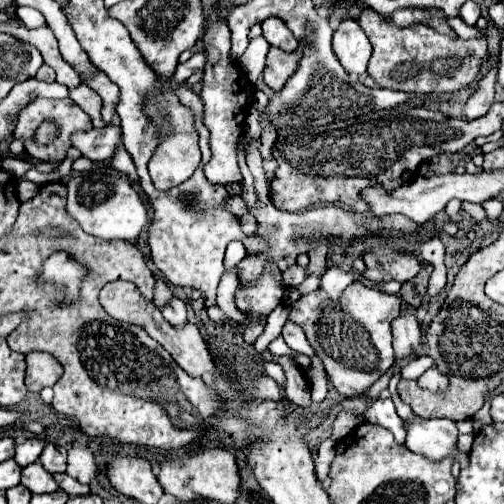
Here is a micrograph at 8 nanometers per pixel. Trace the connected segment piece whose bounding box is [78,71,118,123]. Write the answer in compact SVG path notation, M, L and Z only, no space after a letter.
M96 71L94 75L84 75L84 73L78 73L82 83L86 83L90 89L94 89L100 97L102 97L102 119L106 123L112 121L112 115L116 113L116 105L118 105L118 87L102 73L102 71Z

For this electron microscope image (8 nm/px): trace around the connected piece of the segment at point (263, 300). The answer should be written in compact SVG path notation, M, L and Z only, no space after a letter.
M270 267L258 283L236 291L236 307L242 313L268 315L282 301L282 295L284 291L280 287L280 273L276 267Z

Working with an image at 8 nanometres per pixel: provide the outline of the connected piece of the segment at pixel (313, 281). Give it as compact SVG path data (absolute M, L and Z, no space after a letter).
M311 275L308 276L298 287L297 289L300 291L301 296L308 294L319 287L321 276Z

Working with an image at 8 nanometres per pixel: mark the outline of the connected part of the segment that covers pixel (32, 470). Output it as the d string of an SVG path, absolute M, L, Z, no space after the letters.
M38 461L22 469L22 485L26 485L32 493L54 493L58 491L58 483L54 475L48 473Z

